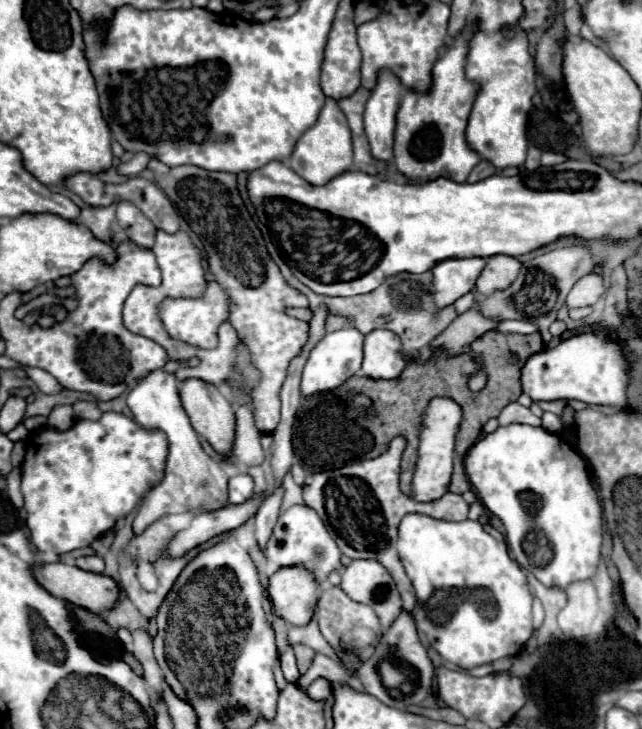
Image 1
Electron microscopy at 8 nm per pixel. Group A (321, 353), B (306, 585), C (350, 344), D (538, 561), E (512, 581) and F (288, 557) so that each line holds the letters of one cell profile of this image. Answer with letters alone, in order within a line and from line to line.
A C
B
D
E
F

